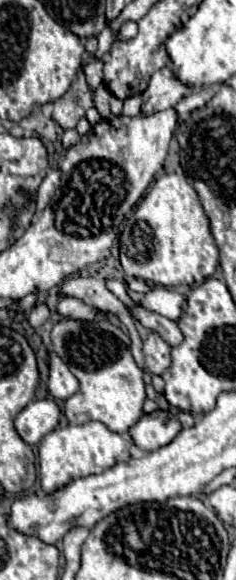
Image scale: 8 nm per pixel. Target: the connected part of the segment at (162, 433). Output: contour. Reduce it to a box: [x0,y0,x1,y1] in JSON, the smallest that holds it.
[129,409,181,451]

